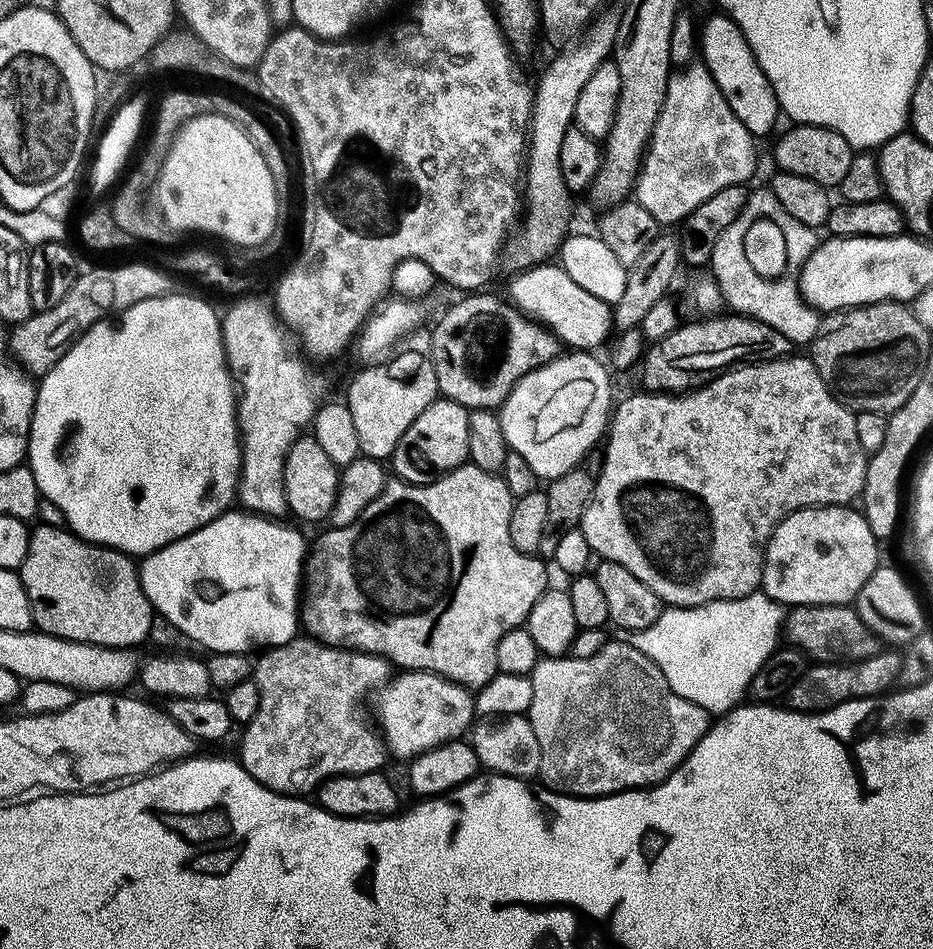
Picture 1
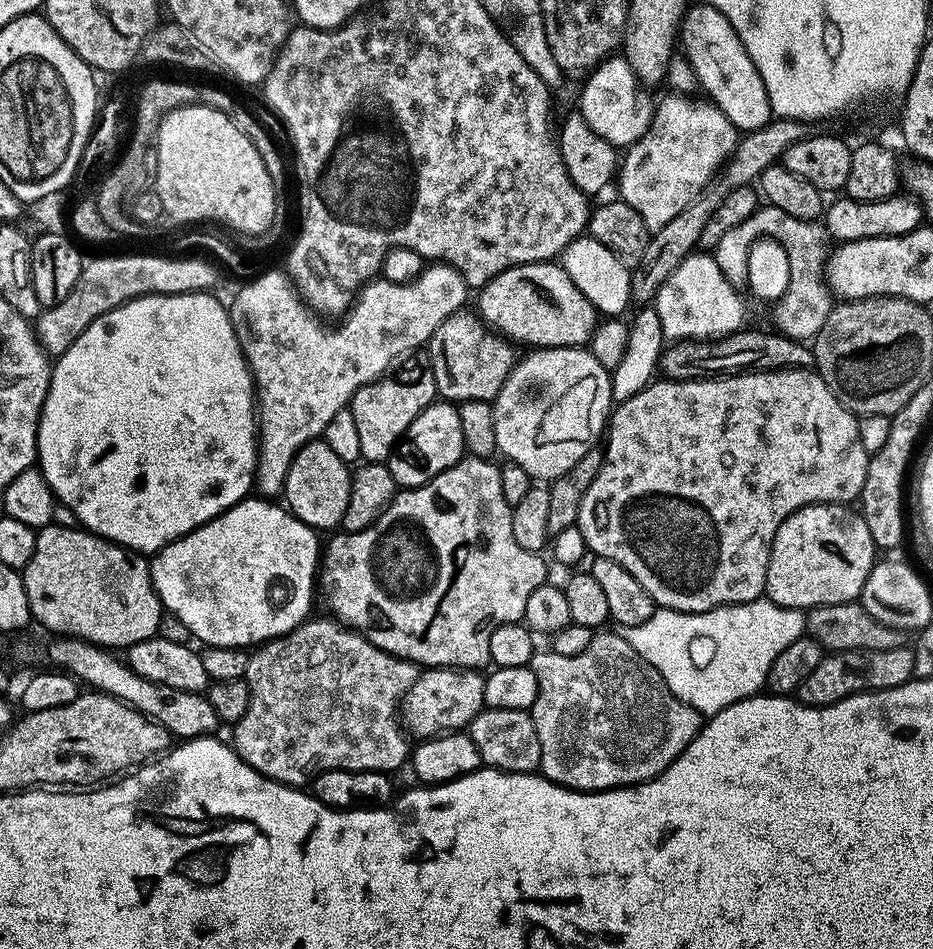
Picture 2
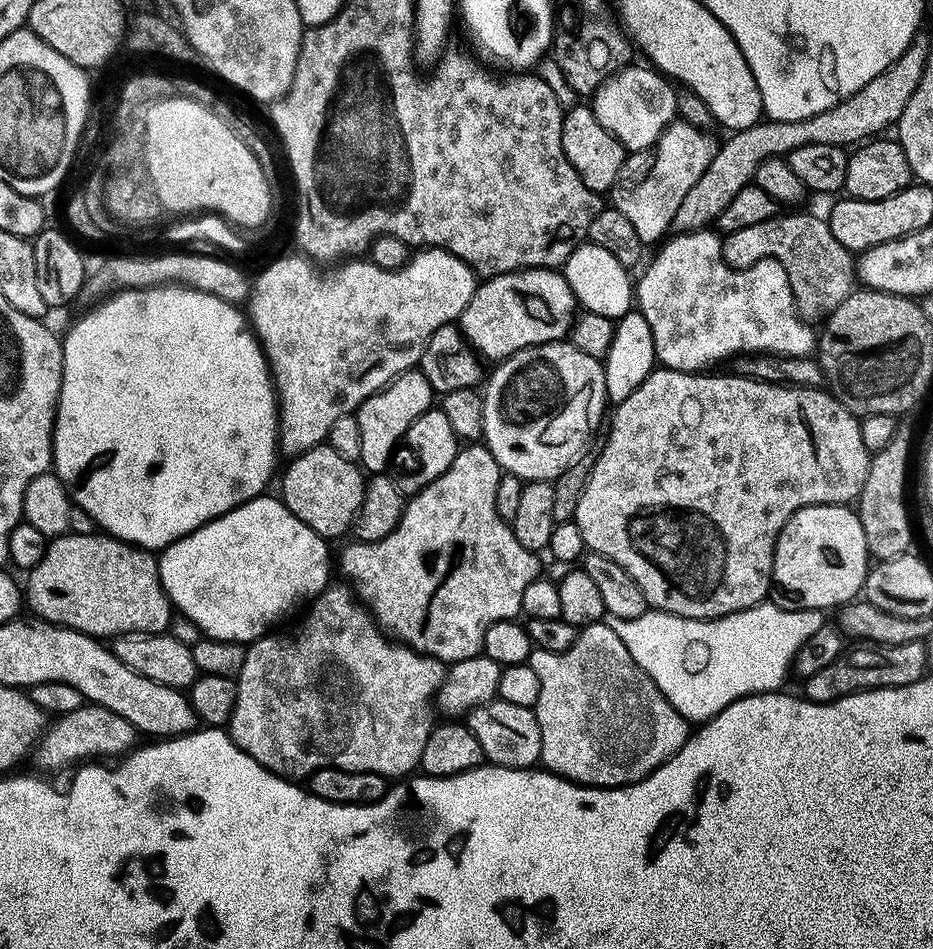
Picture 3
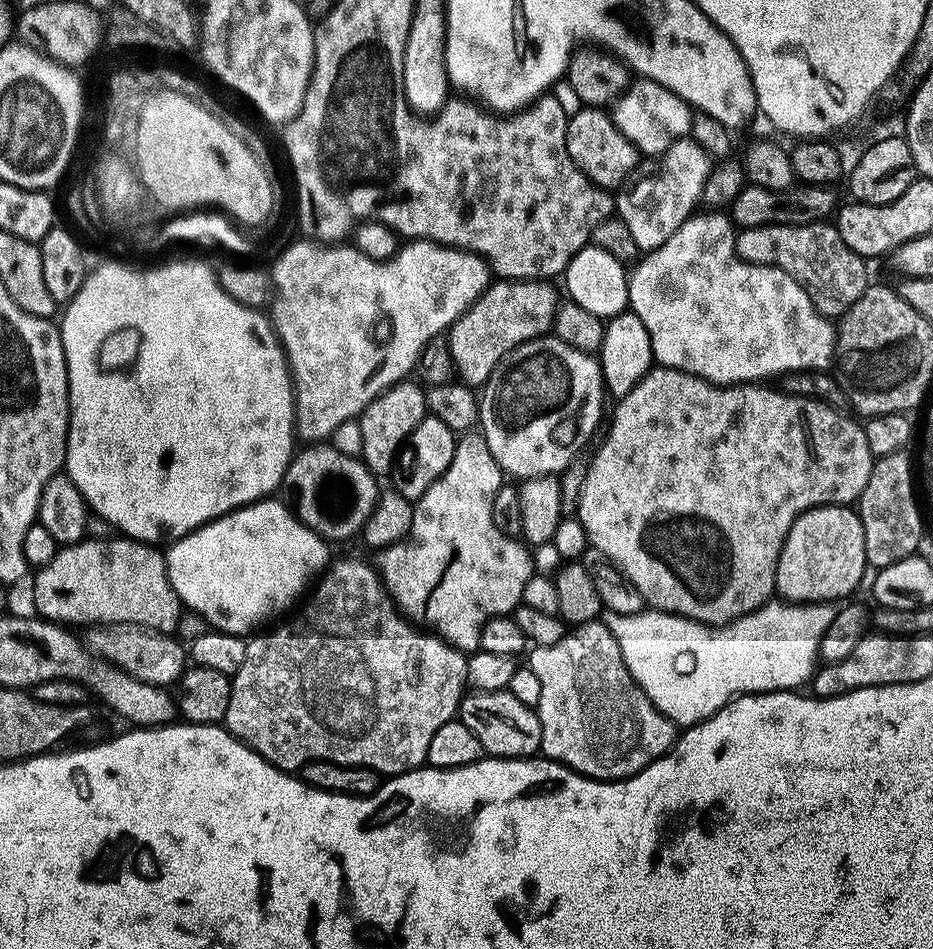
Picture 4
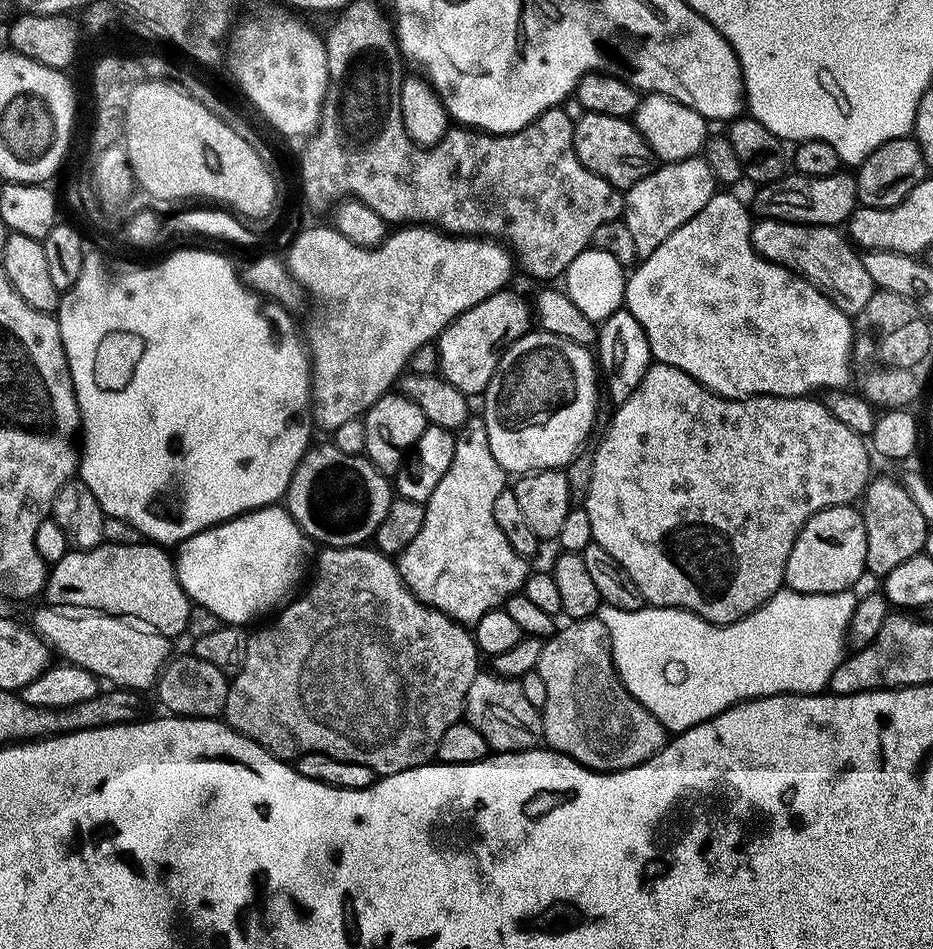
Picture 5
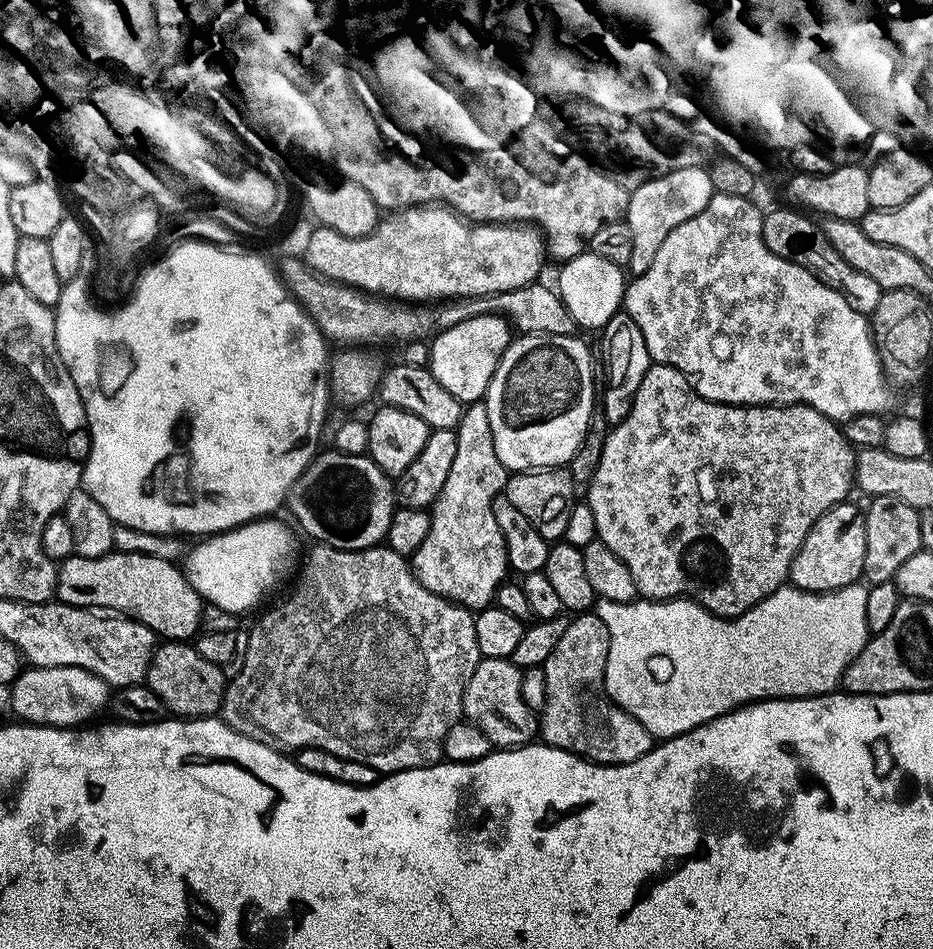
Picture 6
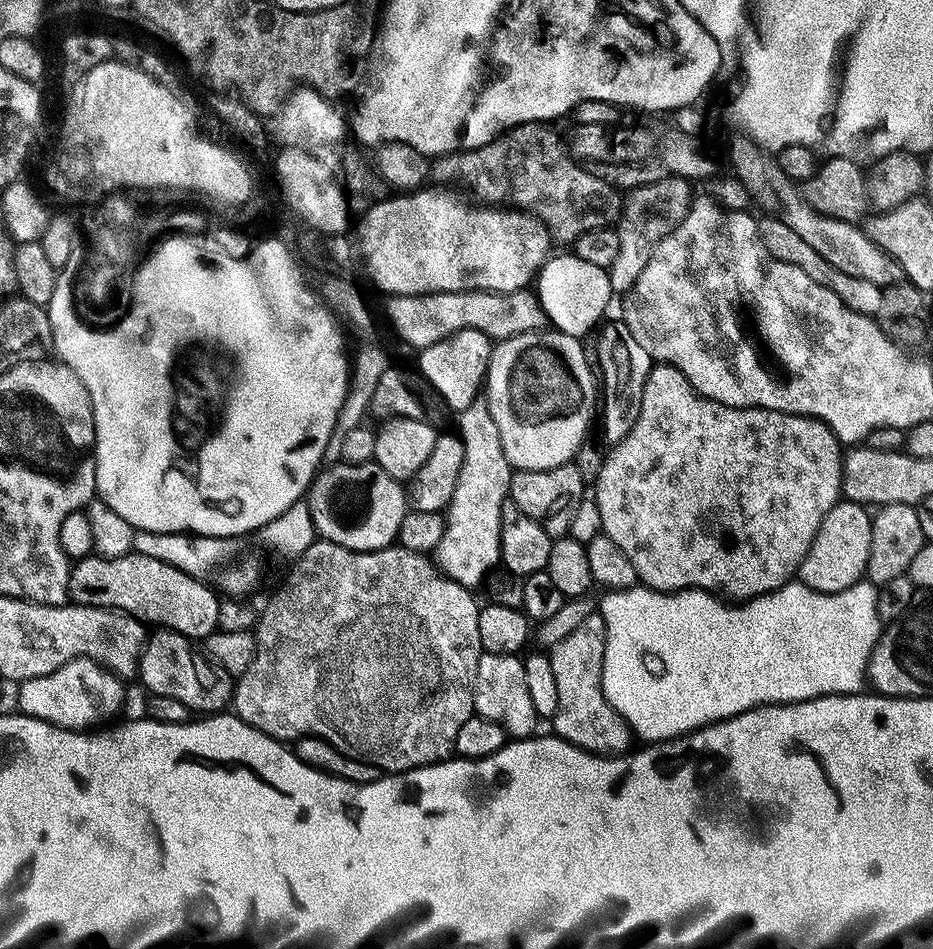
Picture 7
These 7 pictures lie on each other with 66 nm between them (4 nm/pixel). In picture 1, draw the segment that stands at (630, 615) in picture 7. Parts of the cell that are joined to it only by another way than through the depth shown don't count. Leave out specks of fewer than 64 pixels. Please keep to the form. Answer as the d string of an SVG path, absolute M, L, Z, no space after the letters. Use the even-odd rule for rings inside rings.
M757 590L746 598L715 600L697 608L665 607L654 626L627 633L626 640L656 663L658 670L666 674L666 682L670 682L672 689L682 698L694 702L709 714L724 714L741 703L740 695L744 696L749 691L749 684L755 675L777 651L776 639L780 636L783 620L785 623L785 609L765 596L763 591Z

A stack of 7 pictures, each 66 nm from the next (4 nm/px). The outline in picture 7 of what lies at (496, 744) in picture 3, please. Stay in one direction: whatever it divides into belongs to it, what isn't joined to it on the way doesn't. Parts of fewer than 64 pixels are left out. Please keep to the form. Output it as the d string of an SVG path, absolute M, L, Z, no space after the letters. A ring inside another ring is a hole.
M485 652L481 656L472 687L472 710L483 720L500 726L505 734L512 738L528 738L537 731L538 717L534 710L534 702L530 702L524 661L519 655Z

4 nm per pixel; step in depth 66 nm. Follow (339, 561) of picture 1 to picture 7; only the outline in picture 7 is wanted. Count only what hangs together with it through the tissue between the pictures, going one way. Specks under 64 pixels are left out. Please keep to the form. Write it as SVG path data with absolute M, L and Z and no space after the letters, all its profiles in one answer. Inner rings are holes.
M477 398L472 401L466 410L458 413L458 420L458 435L462 442L462 468L458 470L458 482L446 509L444 533L442 542L438 542L436 547L434 563L449 580L458 582L463 588L476 590L500 564L500 507L504 500L509 499L510 478L514 469L502 450L502 438L498 438L498 425L490 414L487 399Z

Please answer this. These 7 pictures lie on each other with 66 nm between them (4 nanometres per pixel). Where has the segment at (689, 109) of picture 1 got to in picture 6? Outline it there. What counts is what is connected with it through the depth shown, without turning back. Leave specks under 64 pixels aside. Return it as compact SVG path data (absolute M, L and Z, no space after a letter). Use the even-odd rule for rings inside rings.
M683 166L673 172L657 174L642 186L631 189L628 198L626 223L634 238L634 254L630 258L627 271L632 274L649 271L654 262L654 254L666 242L666 236L676 226L680 226L695 215L701 214L710 202L713 191L708 168L704 166Z

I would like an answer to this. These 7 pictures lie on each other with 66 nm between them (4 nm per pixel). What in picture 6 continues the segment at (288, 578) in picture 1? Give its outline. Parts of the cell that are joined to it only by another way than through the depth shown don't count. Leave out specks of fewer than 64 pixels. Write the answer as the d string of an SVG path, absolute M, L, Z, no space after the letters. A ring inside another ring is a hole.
M277 518L251 520L229 532L201 539L188 556L186 575L200 599L235 614L248 612L276 584L284 564L292 560L292 532Z

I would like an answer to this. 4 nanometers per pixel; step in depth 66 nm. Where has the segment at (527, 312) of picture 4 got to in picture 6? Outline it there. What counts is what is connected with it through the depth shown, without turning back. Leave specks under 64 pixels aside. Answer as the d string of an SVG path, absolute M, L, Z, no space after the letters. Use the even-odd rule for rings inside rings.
M492 313L476 315L431 337L427 367L432 369L439 384L450 390L461 404L479 403L488 392L490 378L511 341L512 327L505 317Z

